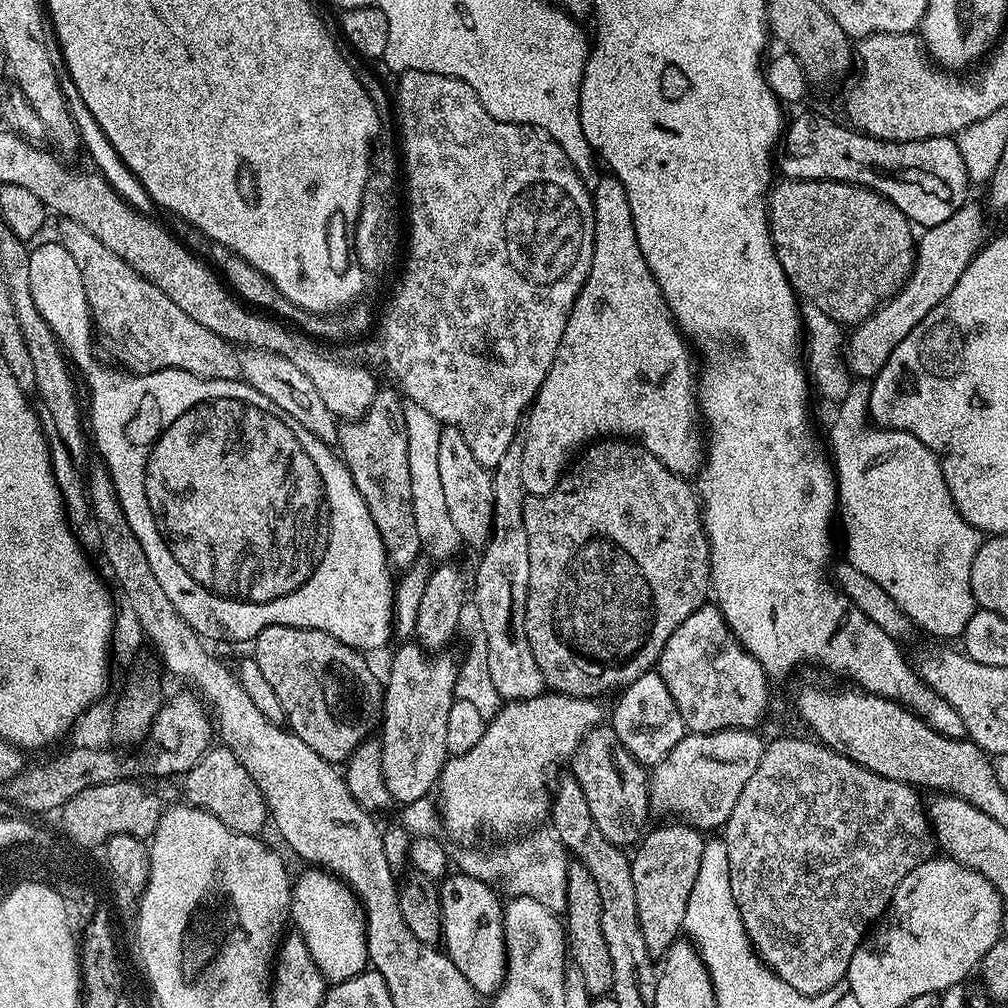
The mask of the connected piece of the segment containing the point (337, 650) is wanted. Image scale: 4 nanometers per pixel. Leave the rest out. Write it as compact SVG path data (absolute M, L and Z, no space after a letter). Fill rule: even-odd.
M268 624L266 630L256 635L254 641L254 658L266 682L278 694L278 702L282 702L282 710L287 727L314 754L318 754L331 764L340 766L351 756L359 744L369 739L372 723L377 723L382 712L382 684L372 673L372 668L367 664L365 657L359 651L345 644L340 644L338 638L326 634L317 628L291 628Z

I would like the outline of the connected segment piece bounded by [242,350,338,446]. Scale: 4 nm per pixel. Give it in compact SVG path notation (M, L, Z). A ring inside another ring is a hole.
M252 350L247 356L248 362L246 358L246 367L242 372L245 384L258 390L258 394L266 394L266 398L270 398L274 406L286 410L290 418L302 422L302 426L306 426L306 430L310 430L310 434L314 434L323 444L332 446L337 443L337 417L333 416L330 410L324 412L324 403L322 397L318 395L317 388L310 383L310 378L306 378L306 374L302 374L302 370L298 370L298 366L294 366L294 362L286 362L286 358L273 352Z

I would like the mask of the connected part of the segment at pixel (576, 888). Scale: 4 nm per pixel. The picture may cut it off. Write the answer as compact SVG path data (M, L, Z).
M579 862L569 863L566 874L566 919L563 921L566 933L566 948L570 953L571 963L578 966L586 990L593 996L606 996L612 991L614 966L610 962L610 946L602 935L602 904L598 899L598 886L590 875L590 870Z

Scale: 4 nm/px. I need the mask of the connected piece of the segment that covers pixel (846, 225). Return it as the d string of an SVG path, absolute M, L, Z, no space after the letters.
M784 178L773 183L766 197L766 207L772 245L797 297L805 301L808 299L815 311L834 318L841 326L861 324L881 304L891 300L912 273L917 242L914 232L912 236L913 225L904 217L902 210L898 210L898 206L871 188L847 184L841 180Z

